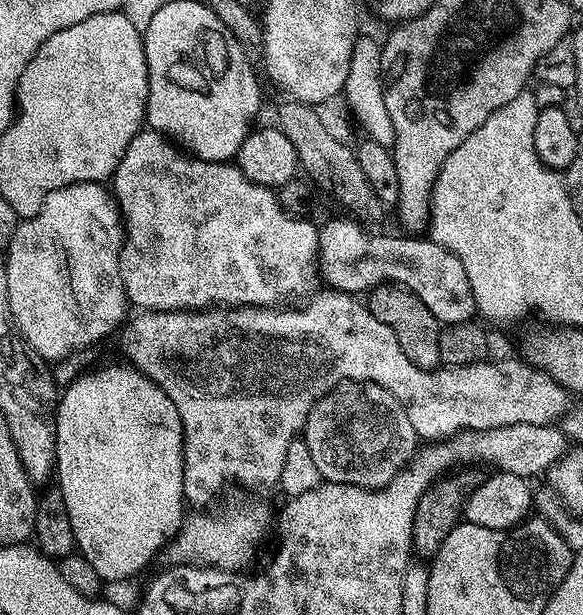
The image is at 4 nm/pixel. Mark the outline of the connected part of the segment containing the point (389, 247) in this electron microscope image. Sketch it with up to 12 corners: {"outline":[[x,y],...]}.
{"outline":[[354,218],[317,232],[328,288],[396,285],[442,325],[474,318],[459,257],[428,237],[372,235]]}

